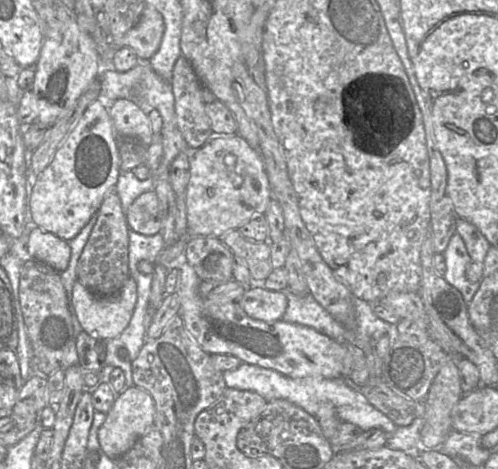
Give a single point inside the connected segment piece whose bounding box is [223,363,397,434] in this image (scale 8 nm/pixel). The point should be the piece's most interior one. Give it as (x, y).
(308, 393)

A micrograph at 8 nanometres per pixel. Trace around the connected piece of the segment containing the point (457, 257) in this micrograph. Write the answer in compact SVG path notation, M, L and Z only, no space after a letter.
M455 233L446 248L446 250L443 253L443 256L445 258L446 262L446 272L443 276L444 280L447 281L450 285L455 287L460 293L462 294L465 302L469 304L471 300L471 291L469 288L469 284L473 284L475 282L470 282L467 279L467 268L470 266L471 262L473 262L468 254L468 251L466 249L465 243L462 239L462 237Z

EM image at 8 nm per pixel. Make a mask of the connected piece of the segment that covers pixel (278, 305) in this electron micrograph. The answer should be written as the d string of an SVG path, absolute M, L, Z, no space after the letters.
M252 284L237 303L249 317L264 322L275 322L283 321L288 300L285 291L271 291L259 284Z

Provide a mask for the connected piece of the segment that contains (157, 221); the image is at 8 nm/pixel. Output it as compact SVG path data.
M154 190L138 196L125 215L130 230L146 236L160 232L165 222L165 210Z

